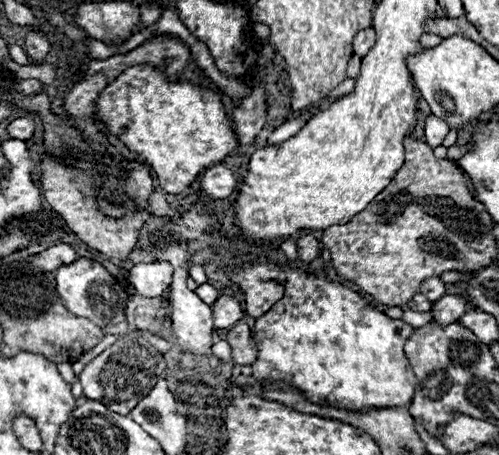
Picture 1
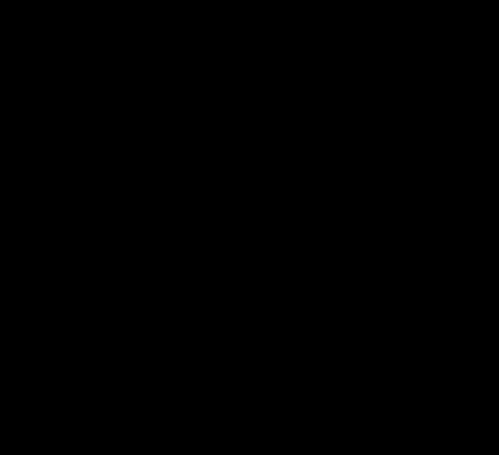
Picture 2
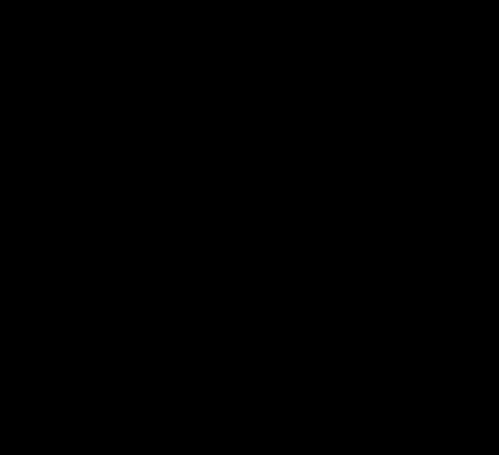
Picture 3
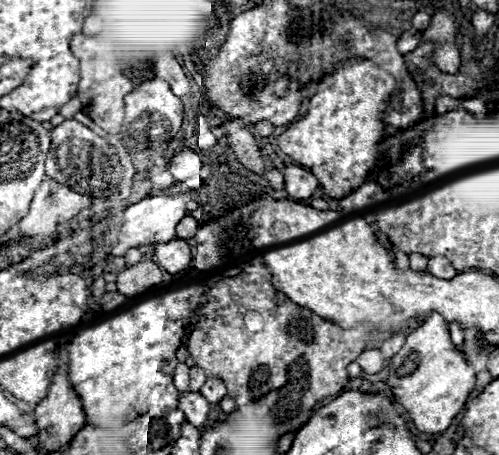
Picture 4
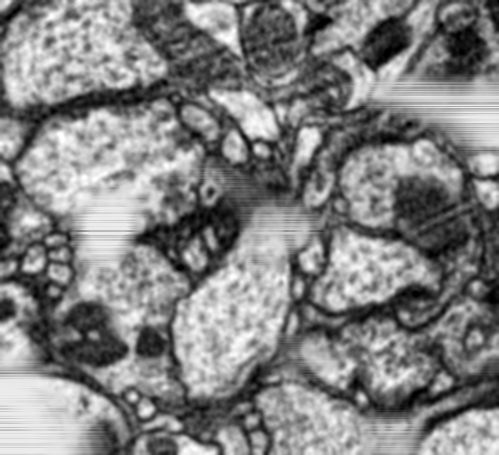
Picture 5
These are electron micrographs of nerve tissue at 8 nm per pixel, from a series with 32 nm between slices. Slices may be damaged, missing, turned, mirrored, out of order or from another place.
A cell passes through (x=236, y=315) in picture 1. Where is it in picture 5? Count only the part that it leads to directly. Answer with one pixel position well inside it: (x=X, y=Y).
(x=234, y=149)

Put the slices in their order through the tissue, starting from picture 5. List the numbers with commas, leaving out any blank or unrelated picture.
5, 4, 1

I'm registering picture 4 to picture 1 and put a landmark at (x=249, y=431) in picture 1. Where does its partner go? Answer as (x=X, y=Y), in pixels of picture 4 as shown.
(x=49, y=300)

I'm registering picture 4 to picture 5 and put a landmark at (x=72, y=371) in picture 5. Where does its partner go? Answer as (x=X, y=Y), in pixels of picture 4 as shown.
(x=300, y=417)

